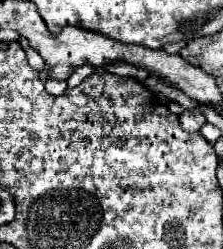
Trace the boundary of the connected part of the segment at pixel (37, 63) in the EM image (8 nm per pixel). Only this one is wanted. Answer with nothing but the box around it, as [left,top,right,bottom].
[21,39,45,73]

